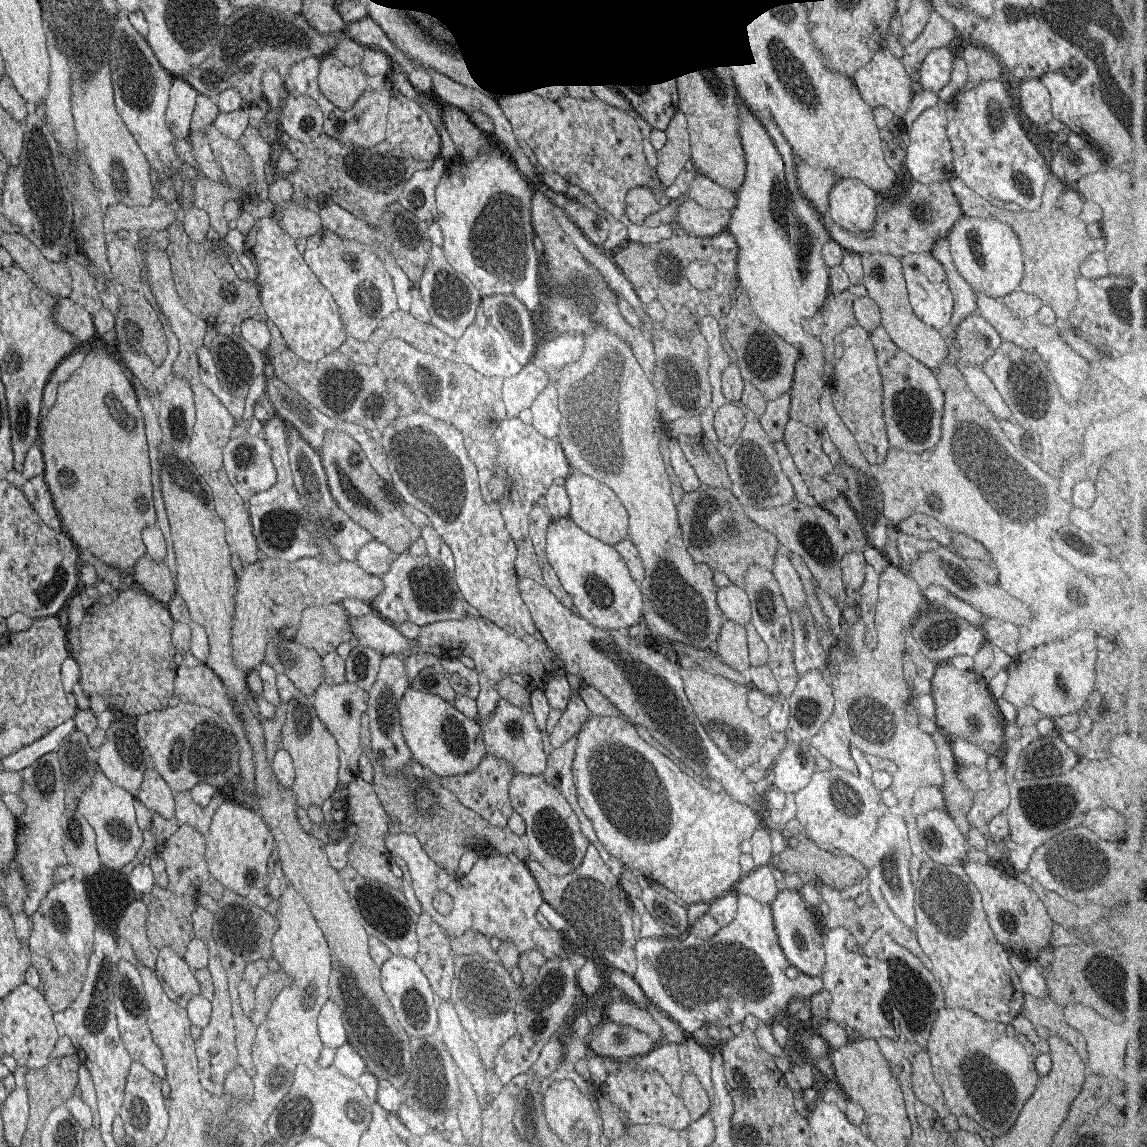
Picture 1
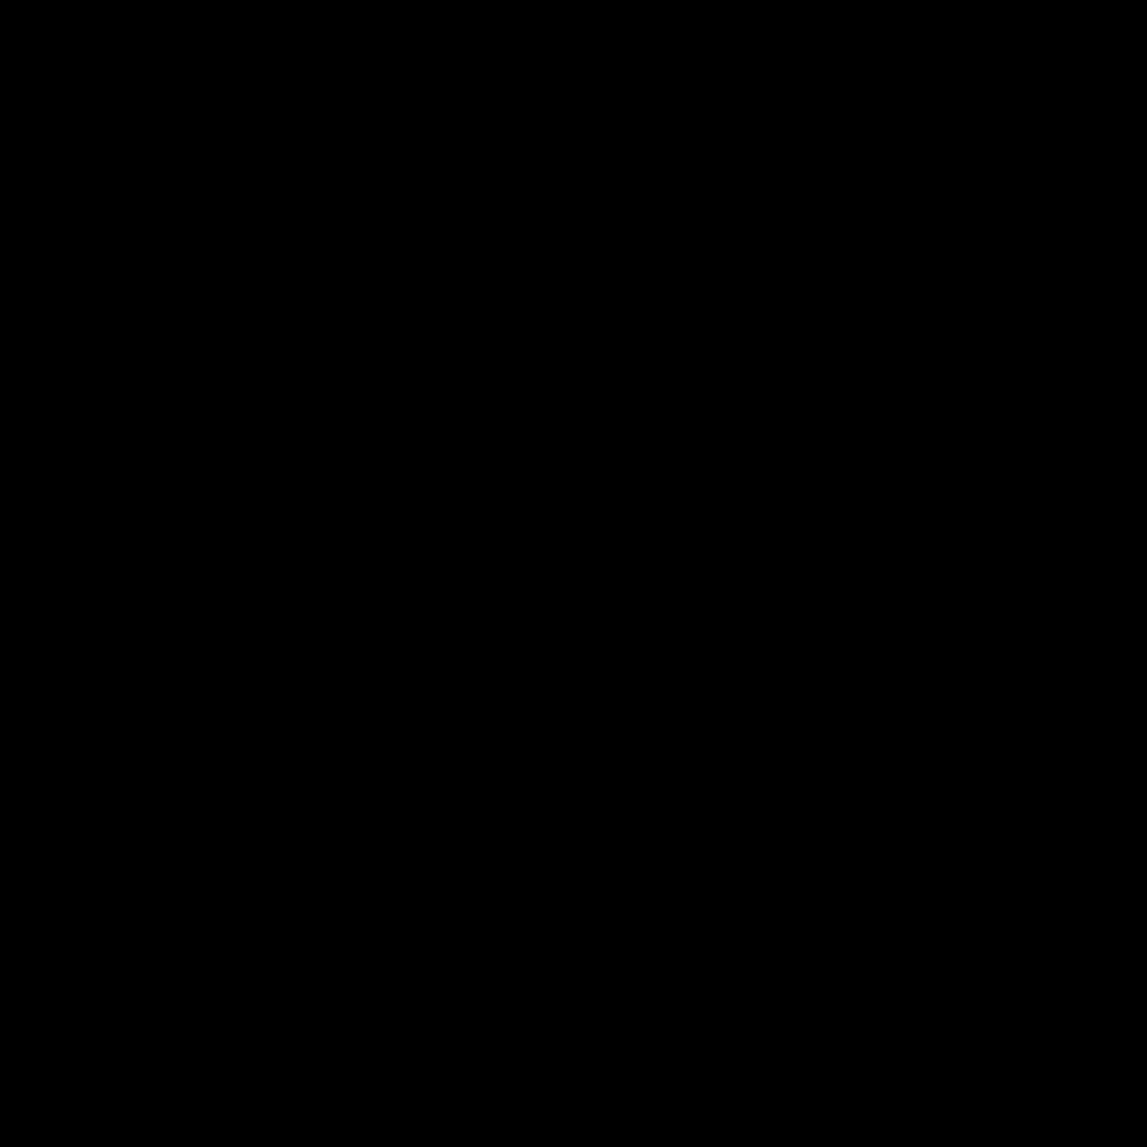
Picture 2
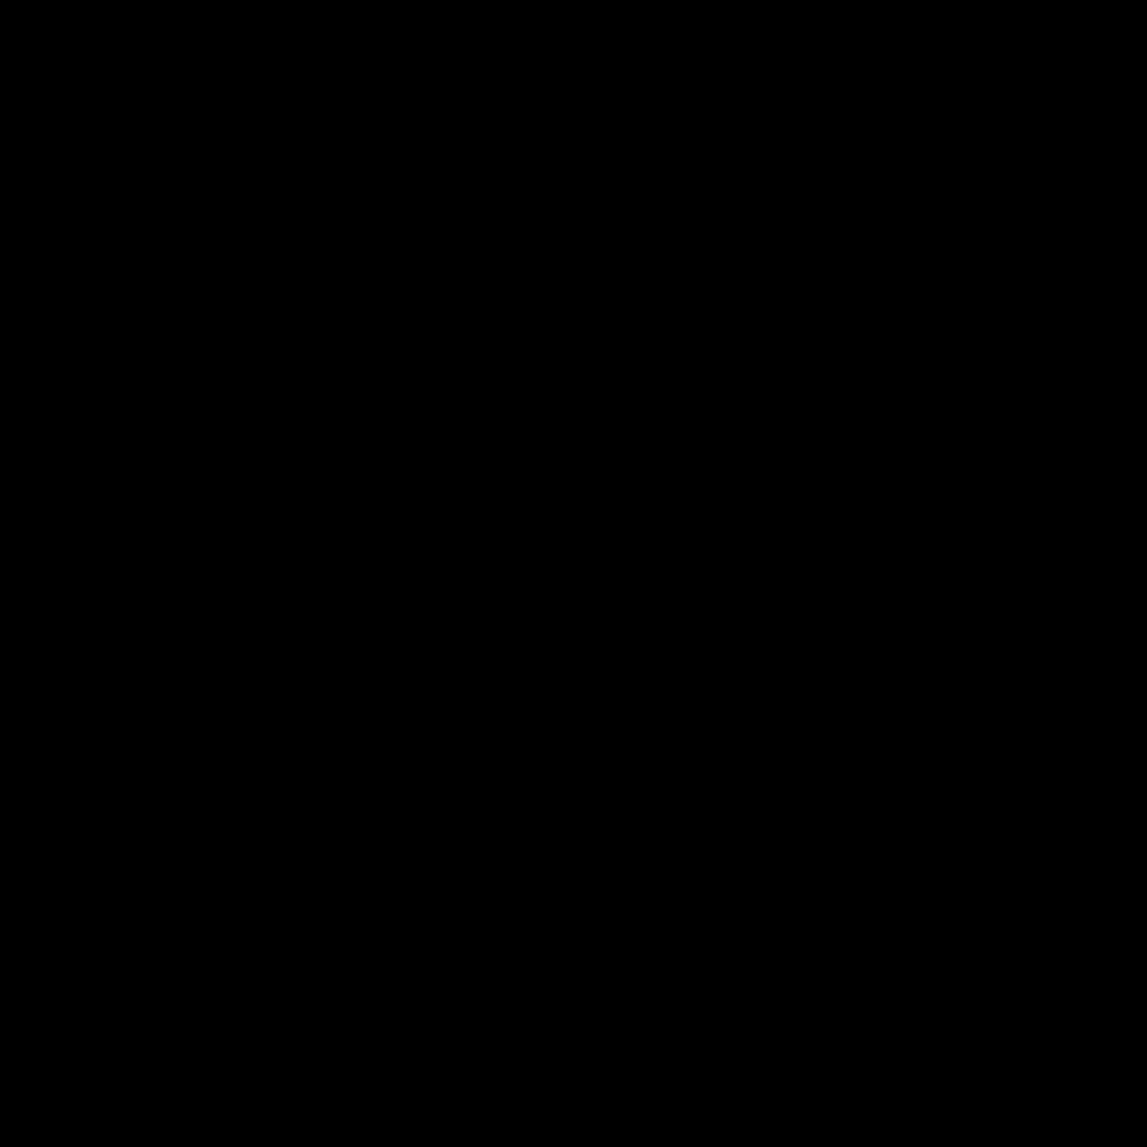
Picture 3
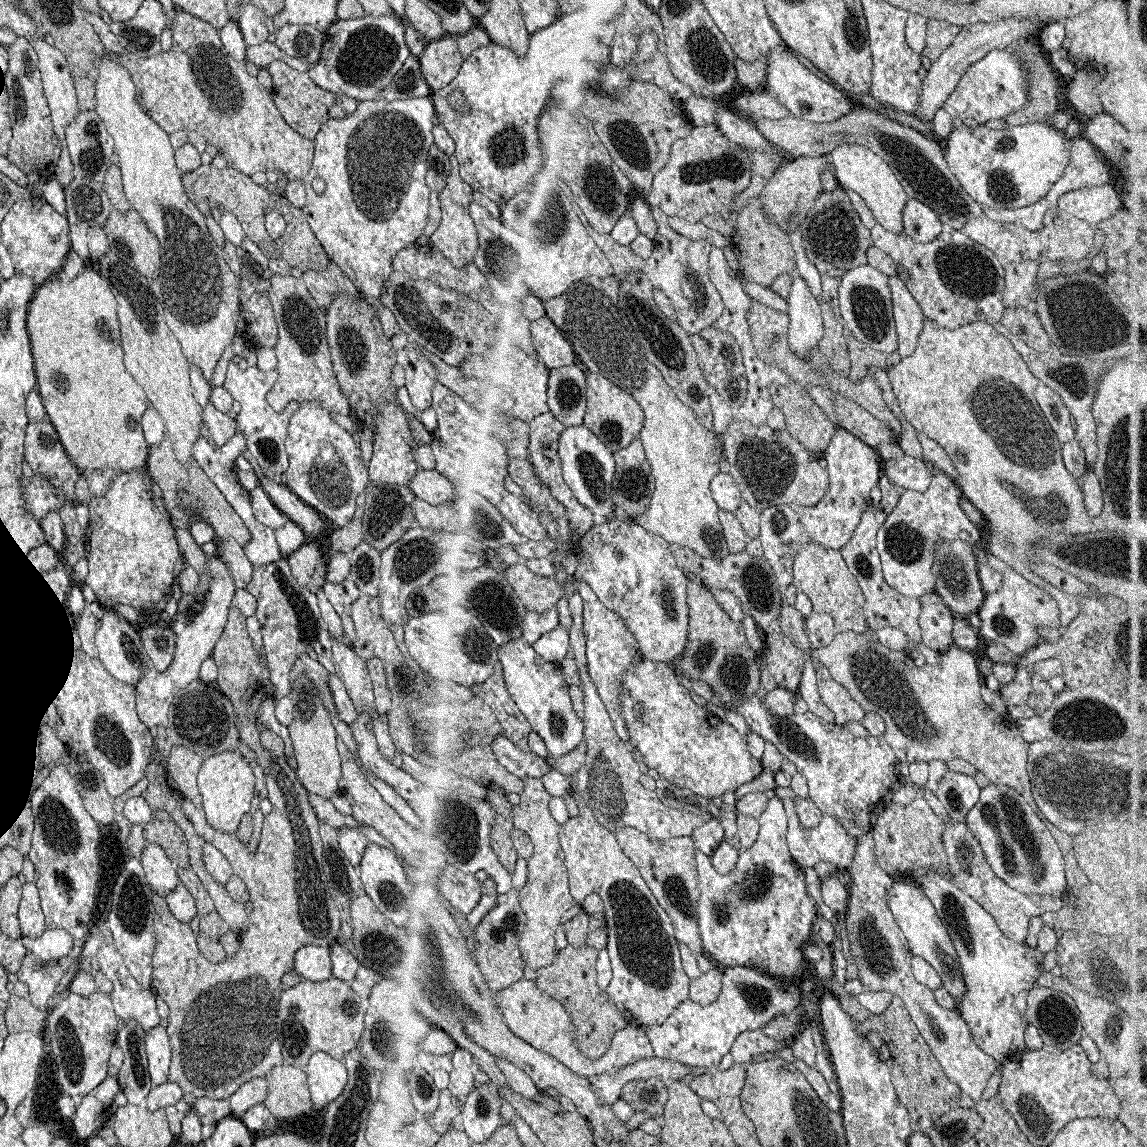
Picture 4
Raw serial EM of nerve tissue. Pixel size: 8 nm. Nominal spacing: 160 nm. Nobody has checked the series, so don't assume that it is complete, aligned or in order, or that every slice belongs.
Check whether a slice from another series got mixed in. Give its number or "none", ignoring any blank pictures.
none

